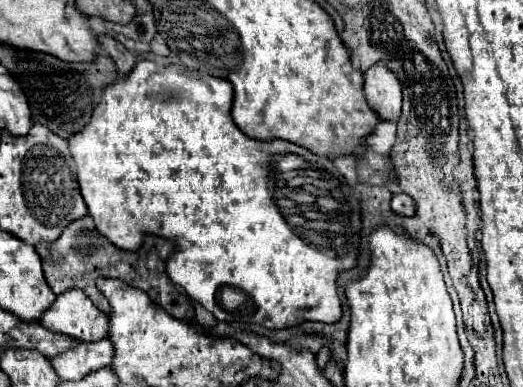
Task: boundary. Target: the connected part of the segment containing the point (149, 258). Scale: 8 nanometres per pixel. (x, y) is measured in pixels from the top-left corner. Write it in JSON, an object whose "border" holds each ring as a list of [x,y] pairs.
{"border":[[[85,215],[85,217],[69,223],[69,227],[65,227],[65,231],[61,233],[61,237],[57,241],[53,241],[45,247],[35,247],[35,249],[43,261],[43,273],[45,273],[47,285],[57,295],[71,287],[83,289],[87,293],[87,297],[93,301],[93,305],[97,305],[103,313],[109,313],[109,303],[101,295],[101,291],[95,287],[95,279],[97,277],[115,277],[115,279],[121,279],[139,289],[161,289],[161,307],[167,307],[167,313],[175,315],[177,319],[189,319],[193,315],[193,307],[191,307],[189,299],[177,291],[177,287],[171,283],[171,279],[165,273],[165,261],[167,261],[167,255],[173,249],[173,245],[167,245],[167,243],[161,245],[155,235],[145,235],[143,245],[137,251],[123,251],[123,249],[115,247],[113,243],[109,243],[99,233],[95,235],[93,219],[89,215]]]}

